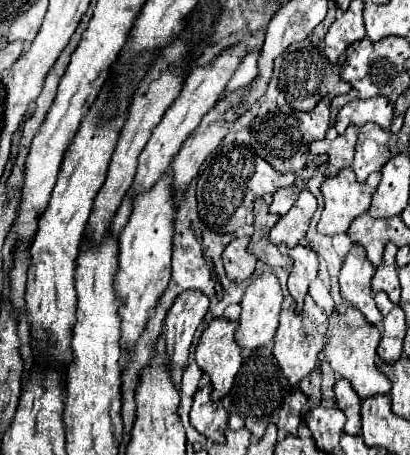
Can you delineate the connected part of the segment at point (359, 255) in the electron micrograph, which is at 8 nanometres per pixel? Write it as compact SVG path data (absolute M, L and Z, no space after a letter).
M352 246L350 254L344 260L344 266L340 270L340 294L346 302L356 306L366 322L378 326L382 322L382 316L376 308L374 294L370 288L370 280L374 276L376 268L368 262L362 246Z

